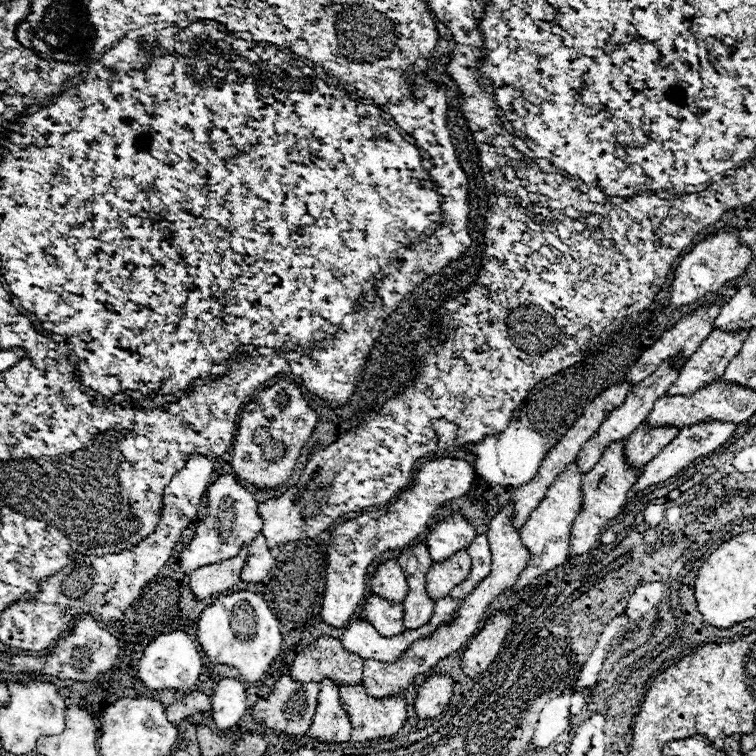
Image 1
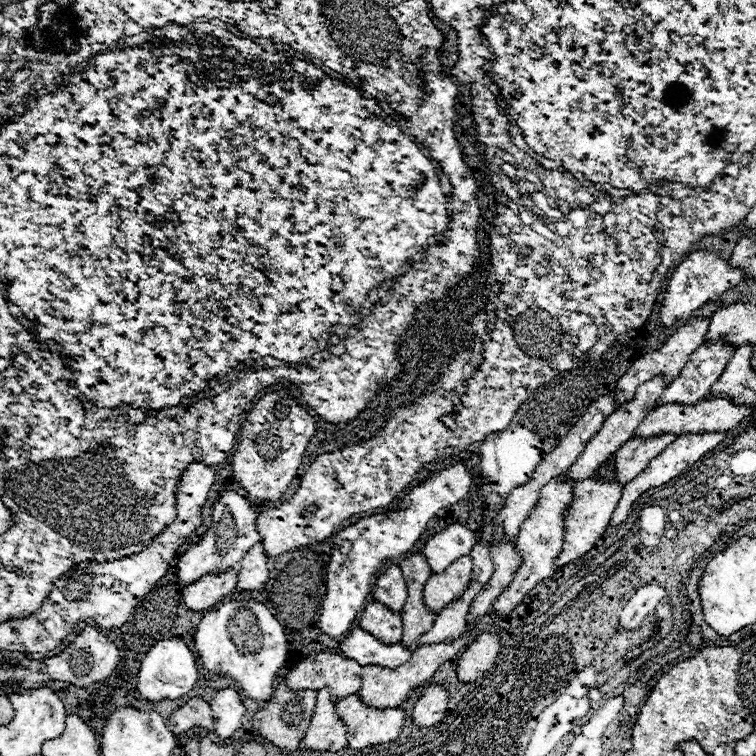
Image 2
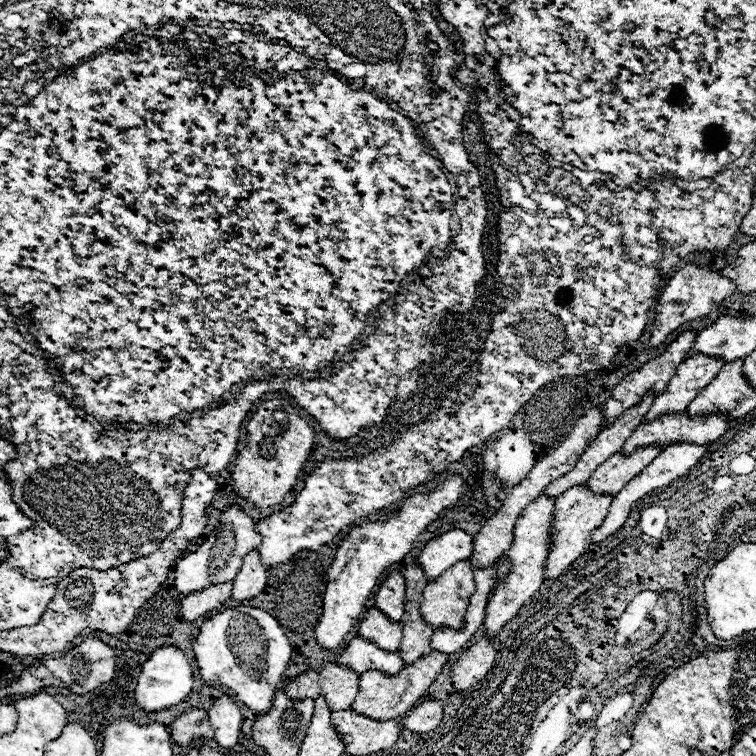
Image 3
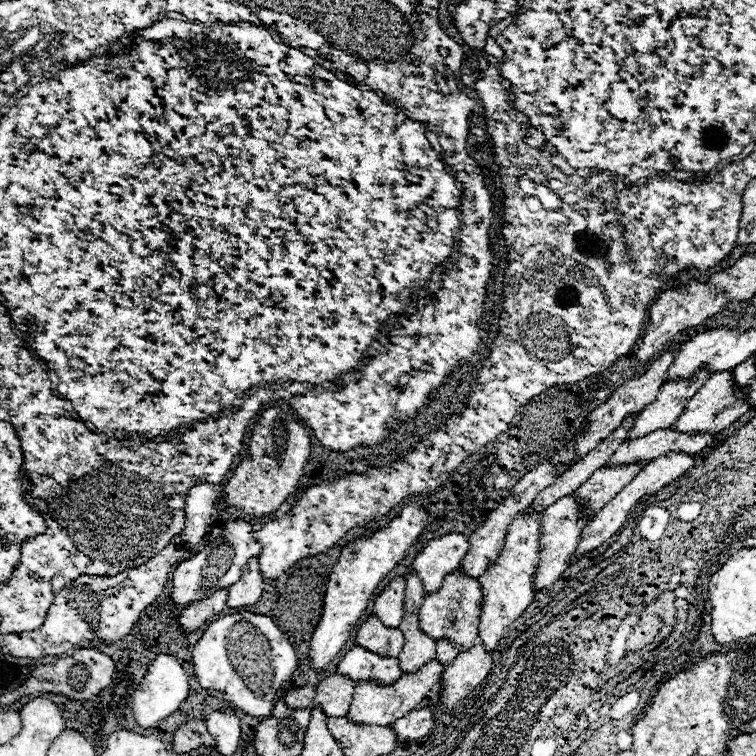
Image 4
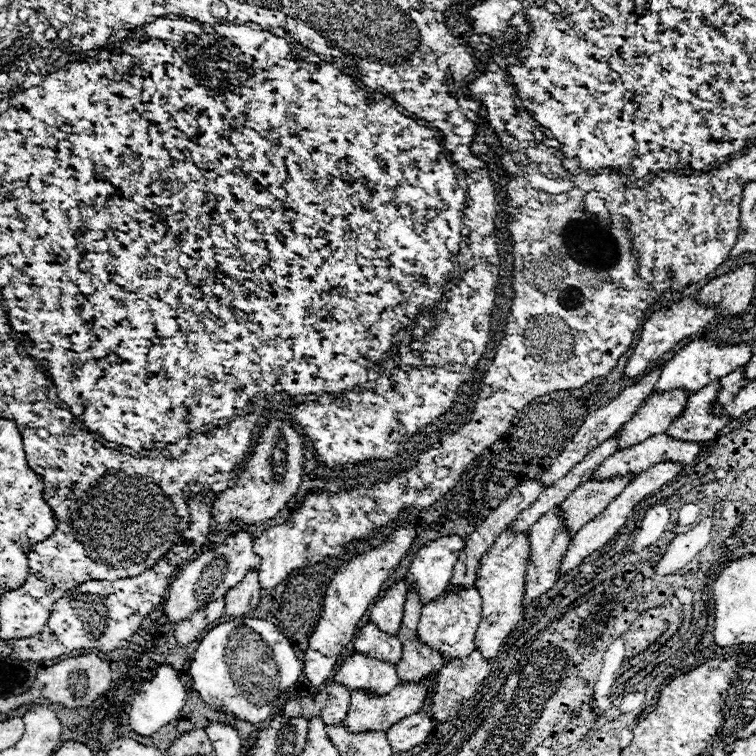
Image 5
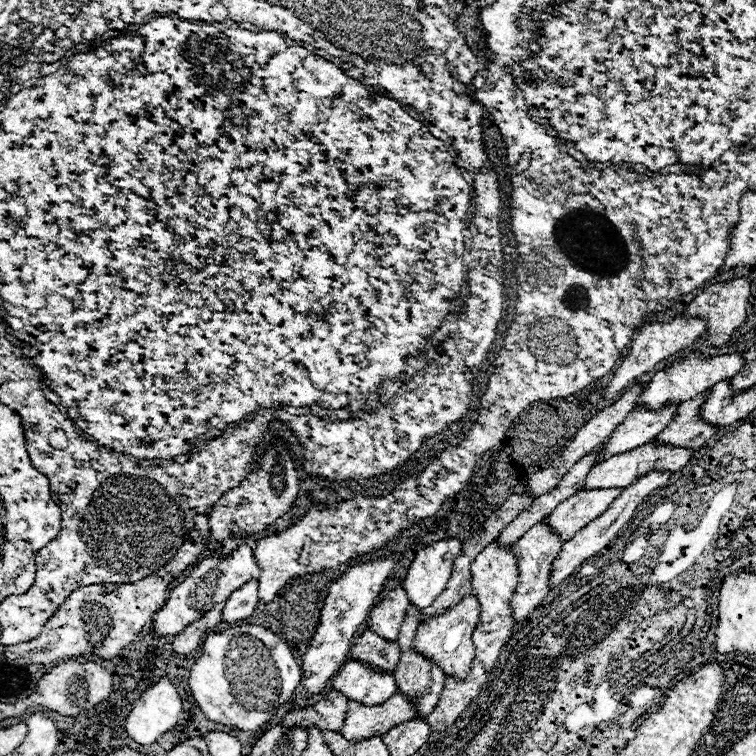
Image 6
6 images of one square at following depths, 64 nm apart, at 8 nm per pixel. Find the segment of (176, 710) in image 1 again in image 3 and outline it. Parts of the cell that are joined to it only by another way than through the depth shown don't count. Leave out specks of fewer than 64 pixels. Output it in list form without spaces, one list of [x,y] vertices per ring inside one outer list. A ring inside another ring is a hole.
[[[190,708],[172,722],[170,734],[174,744],[184,748],[196,738],[214,738],[214,728],[210,726],[210,718],[204,708]]]

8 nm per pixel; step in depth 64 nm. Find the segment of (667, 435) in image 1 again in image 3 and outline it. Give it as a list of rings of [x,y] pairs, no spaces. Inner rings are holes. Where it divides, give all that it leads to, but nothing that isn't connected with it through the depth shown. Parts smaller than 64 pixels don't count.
[[[662,444],[650,446],[650,448],[638,448],[638,452],[632,452],[630,456],[622,456],[622,452],[610,456],[602,466],[594,470],[590,480],[586,482],[594,492],[608,492],[608,494],[618,494],[624,484],[628,484],[654,456],[662,452]]]

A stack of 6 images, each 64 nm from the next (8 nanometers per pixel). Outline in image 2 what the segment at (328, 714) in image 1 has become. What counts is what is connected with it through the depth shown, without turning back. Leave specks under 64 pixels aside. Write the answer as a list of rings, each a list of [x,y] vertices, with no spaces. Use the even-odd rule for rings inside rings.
[[[320,688],[316,698],[316,710],[306,736],[300,742],[300,750],[340,750],[348,744],[348,730],[336,716],[336,704],[330,688]]]

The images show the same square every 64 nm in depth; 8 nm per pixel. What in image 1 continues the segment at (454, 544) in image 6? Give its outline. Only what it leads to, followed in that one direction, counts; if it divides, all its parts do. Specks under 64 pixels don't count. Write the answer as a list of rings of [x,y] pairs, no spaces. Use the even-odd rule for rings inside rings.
[[[456,512],[436,522],[430,528],[430,534],[426,538],[432,562],[442,562],[450,558],[454,552],[466,550],[474,540],[474,536],[476,536],[476,530],[466,522],[464,516]]]

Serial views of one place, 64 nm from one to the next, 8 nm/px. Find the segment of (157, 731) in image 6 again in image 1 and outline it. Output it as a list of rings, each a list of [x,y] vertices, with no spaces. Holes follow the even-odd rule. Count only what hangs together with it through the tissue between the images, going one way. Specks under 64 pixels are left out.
[[[174,630],[168,634],[160,634],[154,642],[150,642],[140,658],[138,664],[138,676],[140,680],[150,688],[178,688],[178,690],[190,690],[202,668],[202,656],[200,656],[200,646],[196,646],[194,638],[184,632],[184,630]]]

